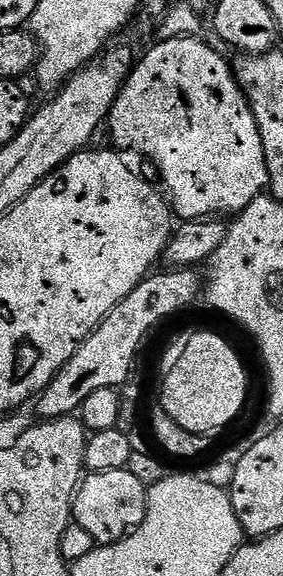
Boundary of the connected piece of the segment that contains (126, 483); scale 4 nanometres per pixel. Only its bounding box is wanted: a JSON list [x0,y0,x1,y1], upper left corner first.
[72,469,148,545]

